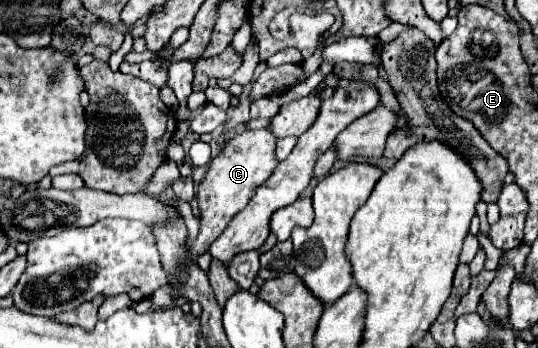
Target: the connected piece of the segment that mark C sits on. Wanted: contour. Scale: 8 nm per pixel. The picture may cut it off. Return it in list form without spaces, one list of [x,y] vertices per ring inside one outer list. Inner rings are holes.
[[[270,128],[262,130],[246,130],[234,136],[226,148],[210,162],[206,178],[198,190],[198,206],[200,206],[200,234],[194,242],[188,242],[188,250],[192,258],[206,252],[210,244],[224,232],[230,224],[232,216],[246,208],[256,188],[270,178],[270,172],[278,166],[276,158],[276,136]]]

